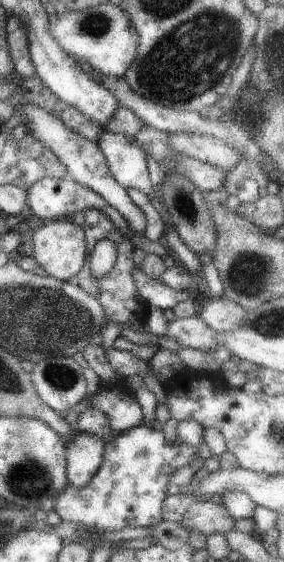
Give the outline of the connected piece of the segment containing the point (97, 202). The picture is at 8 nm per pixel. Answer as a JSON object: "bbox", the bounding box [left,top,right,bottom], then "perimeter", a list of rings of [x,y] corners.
{"bbox":[28,177,112,222],"perimeter":[[[46,177],[39,179],[28,190],[28,207],[34,213],[34,221],[45,222],[47,220],[71,219],[78,211],[85,213],[88,209],[98,209],[106,215],[110,215],[112,206],[100,197],[94,189],[86,187],[72,179]]]}

